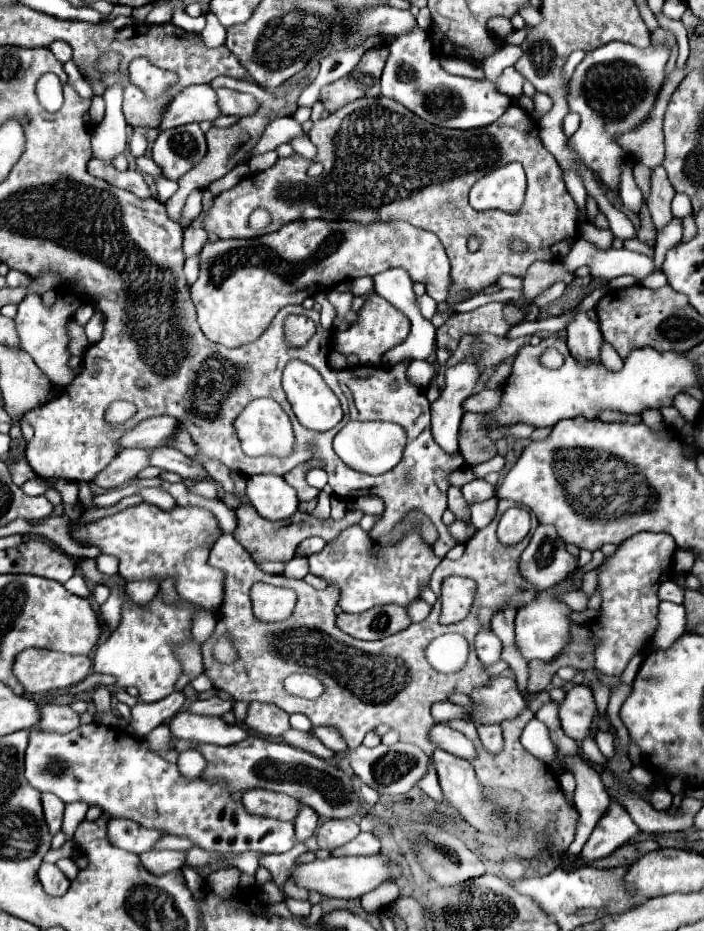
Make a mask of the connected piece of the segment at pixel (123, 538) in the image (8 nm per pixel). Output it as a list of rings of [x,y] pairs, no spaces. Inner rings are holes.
[[[48,479],[48,487],[54,487],[62,495],[64,515],[68,515],[68,533],[80,545],[94,545],[106,555],[114,555],[118,563],[118,573],[126,581],[156,579],[164,581],[172,577],[176,581],[176,591],[182,599],[200,605],[202,609],[216,611],[222,603],[222,573],[208,565],[210,549],[222,529],[212,511],[202,507],[180,507],[162,511],[150,503],[138,503],[126,507],[124,511],[102,517],[98,521],[82,523],[82,505],[78,499],[78,483],[66,479]]]

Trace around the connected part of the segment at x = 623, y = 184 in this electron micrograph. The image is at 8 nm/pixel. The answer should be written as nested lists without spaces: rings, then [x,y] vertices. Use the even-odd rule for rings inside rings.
[[[626,159],[622,163],[622,177],[620,177],[620,197],[624,201],[624,205],[638,213],[640,211],[640,205],[642,205],[642,191],[636,187],[634,183],[634,177],[632,177],[632,167],[634,163],[630,159]]]

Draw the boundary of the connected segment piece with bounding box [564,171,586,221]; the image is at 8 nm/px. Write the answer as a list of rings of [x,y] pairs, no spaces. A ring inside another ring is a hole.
[[[564,171],[564,183],[566,183],[568,193],[574,197],[574,201],[580,207],[578,219],[584,221],[584,213],[586,213],[586,209],[584,209],[584,203],[586,203],[586,187],[582,185],[582,177],[578,177],[578,173],[574,173],[574,171]]]

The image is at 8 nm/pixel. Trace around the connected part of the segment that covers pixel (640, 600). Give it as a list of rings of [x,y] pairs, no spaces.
[[[636,533],[634,537],[628,537],[618,545],[618,549],[604,557],[602,565],[598,567],[598,585],[596,591],[602,595],[602,605],[598,611],[598,617],[594,619],[598,629],[594,631],[594,637],[598,639],[594,657],[596,657],[596,671],[602,675],[620,675],[630,659],[646,647],[646,643],[652,639],[652,635],[658,631],[658,587],[662,581],[674,577],[674,553],[676,543],[666,533]]]

